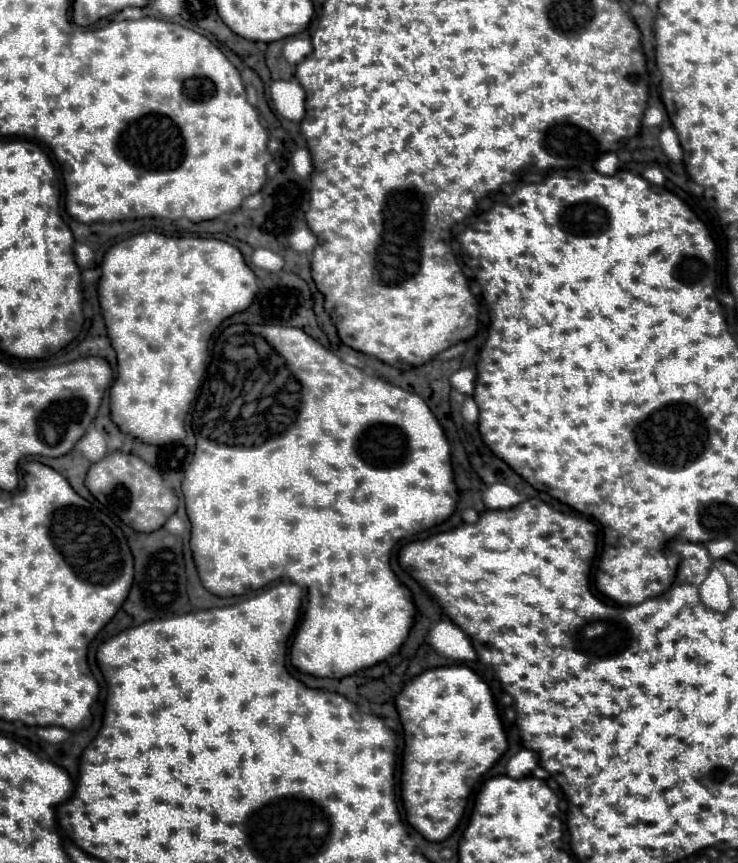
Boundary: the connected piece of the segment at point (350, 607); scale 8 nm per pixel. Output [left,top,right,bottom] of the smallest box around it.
[182,325,458,677]

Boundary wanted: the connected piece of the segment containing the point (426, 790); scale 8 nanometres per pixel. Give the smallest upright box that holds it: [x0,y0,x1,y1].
[396,665,508,841]

